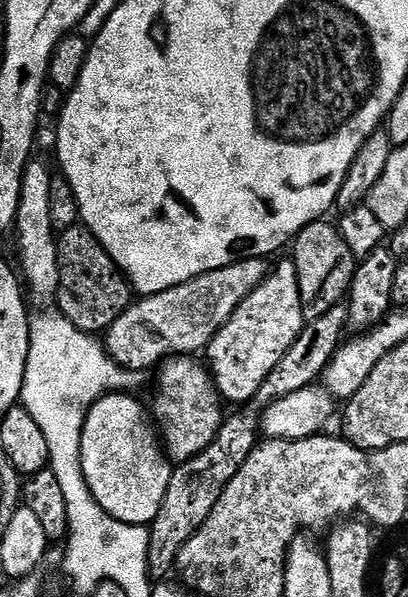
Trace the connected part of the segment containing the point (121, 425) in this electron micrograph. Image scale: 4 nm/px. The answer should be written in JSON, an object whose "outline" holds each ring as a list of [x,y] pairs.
{"outline":[[[127,392],[105,393],[92,402],[84,418],[80,462],[94,499],[109,515],[122,523],[148,527],[165,508],[166,487],[170,487],[174,465],[158,440],[157,430],[150,424],[145,406],[143,409],[124,393]]]}

